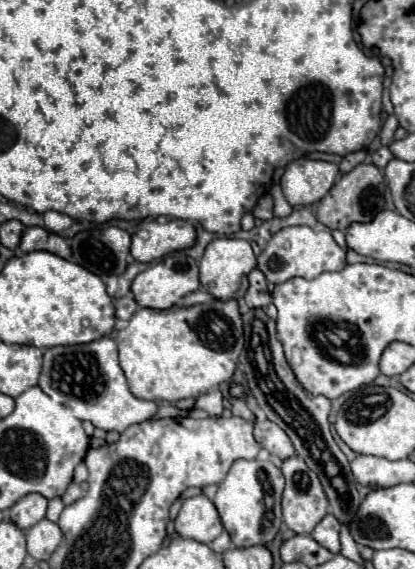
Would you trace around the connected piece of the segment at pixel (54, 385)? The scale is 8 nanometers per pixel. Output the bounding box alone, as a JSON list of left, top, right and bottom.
[38,337,158,433]

